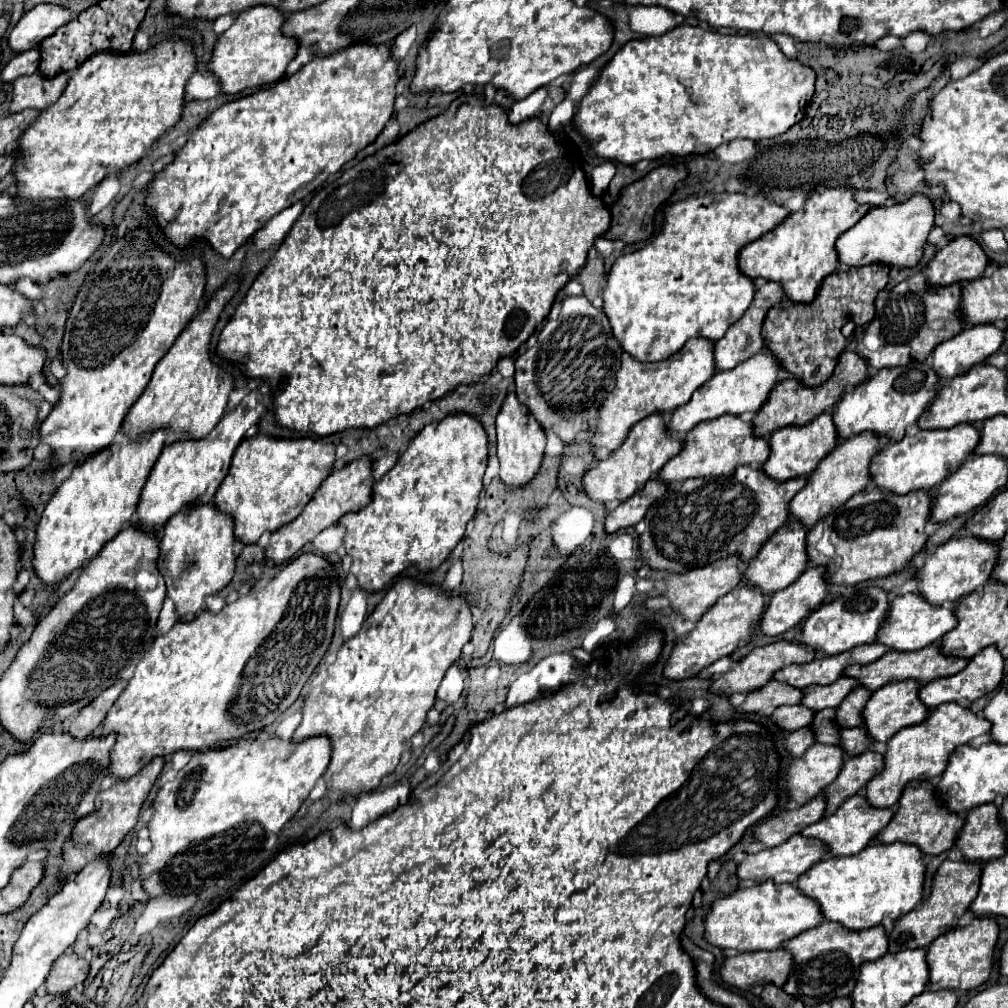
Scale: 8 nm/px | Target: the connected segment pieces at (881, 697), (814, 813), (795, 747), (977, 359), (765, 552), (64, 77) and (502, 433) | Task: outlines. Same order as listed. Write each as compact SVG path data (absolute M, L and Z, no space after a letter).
M906 680L906 682L888 684L888 686L872 692L872 696L864 708L864 718L866 718L864 728L876 742L888 742L896 732L900 732L900 728L918 724L920 720L928 718L930 708L924 708L924 704L920 704L920 696L916 696L916 692L920 692L920 688L922 688L922 684L916 684L916 680Z
M820 794L814 800L810 800L808 804L796 808L796 810L778 812L778 814L766 818L754 830L754 838L758 842L766 844L768 848L780 846L792 834L800 834L806 826L816 824L818 820L822 820L824 818L824 808L826 808L826 800L824 800L824 794Z
M800 728L788 736L786 748L796 758L796 756L802 756L810 748L810 744L814 744L814 742L816 742L816 736L812 736L812 728Z
M994 324L964 328L958 336L938 344L932 352L932 366L942 380L950 380L982 364L1004 344L1004 330Z
M788 520L762 548L760 554L750 562L748 570L744 572L744 578L748 584L760 588L764 594L774 594L780 588L790 586L808 566L808 552L806 552L806 528L800 528L796 520Z
M40 72L16 78L10 112L20 112L26 108L36 108L36 110L48 108L48 104L58 100L60 92L64 92L68 78L70 78L68 72L56 74L56 78L46 78Z
M508 394L502 410L496 418L496 432L498 432L498 460L500 460L500 480L510 488L522 488L528 484L528 480L534 480L536 470L540 470L542 458L544 458L544 444L546 434L536 422L536 418L528 412L526 406L522 406L514 394Z

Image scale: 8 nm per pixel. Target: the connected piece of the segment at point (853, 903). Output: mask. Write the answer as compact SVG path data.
M872 844L854 856L828 856L812 866L806 874L800 876L798 888L802 894L814 898L820 904L820 910L826 920L840 922L850 930L864 930L880 924L884 918L896 920L922 902L926 880L926 862L924 854L916 852L912 844Z

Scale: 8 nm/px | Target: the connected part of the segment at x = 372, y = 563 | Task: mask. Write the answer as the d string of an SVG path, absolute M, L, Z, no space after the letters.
M464 412L448 414L440 422L428 424L410 442L408 450L398 458L396 466L374 484L374 498L358 512L350 512L340 518L346 526L344 550L352 556L350 574L358 578L358 584L366 592L382 590L392 578L404 572L410 564L416 564L422 572L438 568L456 548L458 540L466 532L466 524L474 518L480 492L484 488L484 472L488 466L488 436L478 416Z

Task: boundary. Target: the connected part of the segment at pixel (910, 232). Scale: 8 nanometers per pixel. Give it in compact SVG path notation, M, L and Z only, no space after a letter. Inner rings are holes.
M914 194L892 206L872 208L854 228L836 240L838 258L846 266L866 266L884 262L890 266L916 266L922 258L930 230L934 228L934 204L924 194Z

